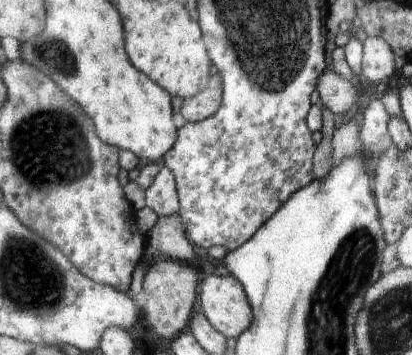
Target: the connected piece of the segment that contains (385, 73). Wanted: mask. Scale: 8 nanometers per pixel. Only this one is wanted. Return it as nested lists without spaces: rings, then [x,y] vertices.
[[[367,36],[362,42],[361,73],[369,81],[386,84],[395,73],[395,54],[381,37]]]

